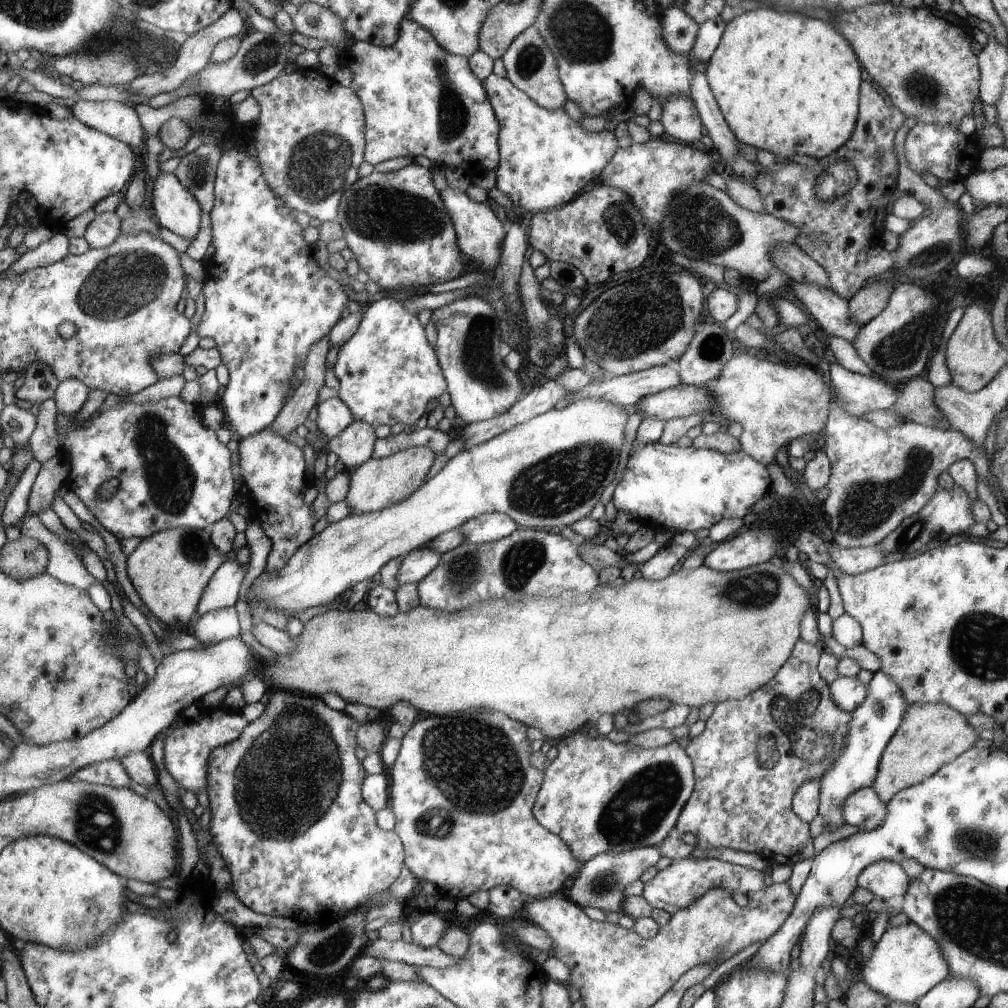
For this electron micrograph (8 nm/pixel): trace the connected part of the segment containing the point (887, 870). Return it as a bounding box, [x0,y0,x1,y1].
[858,861,911,900]

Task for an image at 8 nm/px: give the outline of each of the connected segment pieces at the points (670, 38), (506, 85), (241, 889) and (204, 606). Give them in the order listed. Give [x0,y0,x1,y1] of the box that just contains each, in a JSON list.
[[660,7,699,54],[483,73,618,214],[206,687,407,928],[196,556,247,617]]

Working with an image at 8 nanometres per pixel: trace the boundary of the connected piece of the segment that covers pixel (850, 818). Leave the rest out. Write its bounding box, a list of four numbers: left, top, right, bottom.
[843,787,887,831]

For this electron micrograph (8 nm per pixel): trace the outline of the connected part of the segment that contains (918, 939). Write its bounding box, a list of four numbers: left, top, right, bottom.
[860,921,951,1003]

